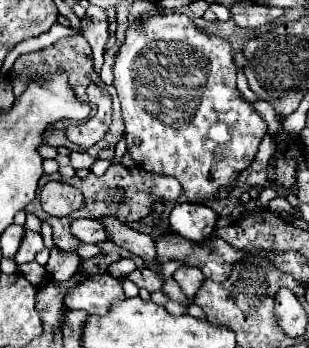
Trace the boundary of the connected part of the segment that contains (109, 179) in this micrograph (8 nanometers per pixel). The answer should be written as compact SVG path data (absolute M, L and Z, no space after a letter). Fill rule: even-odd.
M111 165L103 177L95 177L89 173L85 179L75 177L61 177L65 183L77 187L83 197L85 205L77 211L71 213L71 217L89 217L89 219L99 219L103 215L117 215L119 219L131 223L131 221L141 221L151 213L151 205L159 199L163 201L177 201L183 193L181 183L175 177L165 177L165 175L155 175L147 171L137 171L137 169L127 169L123 165Z

